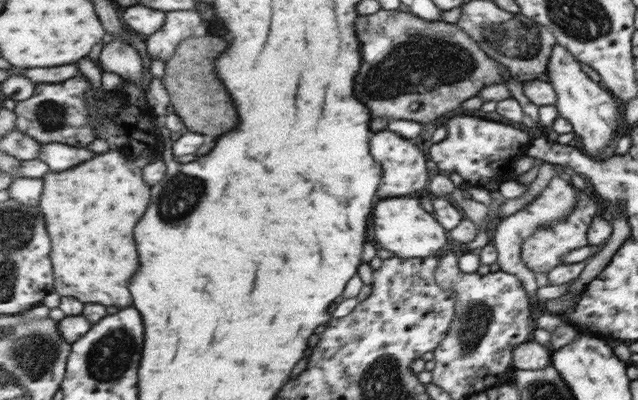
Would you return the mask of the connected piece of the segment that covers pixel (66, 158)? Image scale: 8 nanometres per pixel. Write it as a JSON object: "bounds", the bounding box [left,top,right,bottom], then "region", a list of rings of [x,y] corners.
{"bounds":[40,143,98,172],"region":[[[64,143],[44,144],[40,159],[46,162],[52,172],[68,171],[80,163],[94,159],[98,153],[90,149],[78,148]]]}

